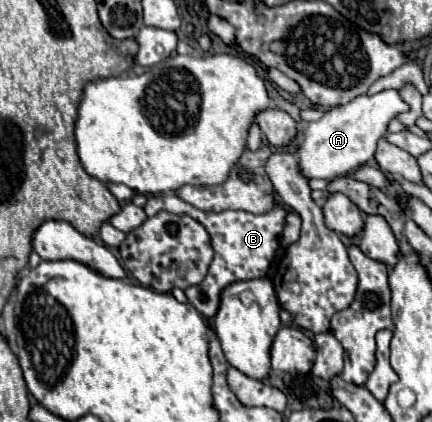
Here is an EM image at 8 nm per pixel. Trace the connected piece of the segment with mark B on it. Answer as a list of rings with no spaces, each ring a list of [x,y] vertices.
[[[175,193],[149,197],[149,201],[145,205],[145,213],[149,217],[153,217],[159,211],[169,211],[169,213],[175,213],[175,215],[187,215],[187,217],[199,221],[211,237],[211,247],[213,247],[215,255],[213,255],[213,261],[209,265],[209,271],[199,285],[191,285],[191,287],[185,289],[185,295],[187,295],[189,303],[205,319],[213,319],[217,315],[219,297],[221,297],[221,291],[227,285],[231,285],[235,281],[259,279],[259,277],[267,275],[267,269],[273,261],[273,255],[279,249],[279,235],[283,233],[285,217],[287,217],[287,211],[279,205],[275,209],[271,209],[271,213],[265,213],[265,215],[251,215],[251,213],[243,213],[243,211],[207,213],[207,211],[201,211],[201,209],[195,209],[191,203],[183,201]]]

